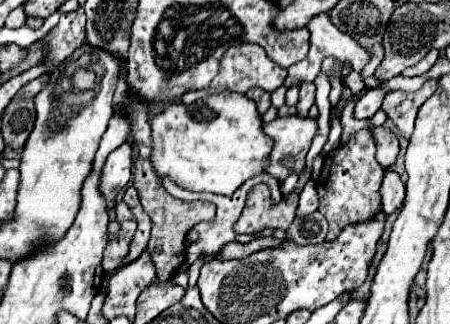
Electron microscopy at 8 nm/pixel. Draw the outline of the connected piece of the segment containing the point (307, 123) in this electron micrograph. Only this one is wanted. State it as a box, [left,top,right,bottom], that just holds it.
[264,114,318,180]

